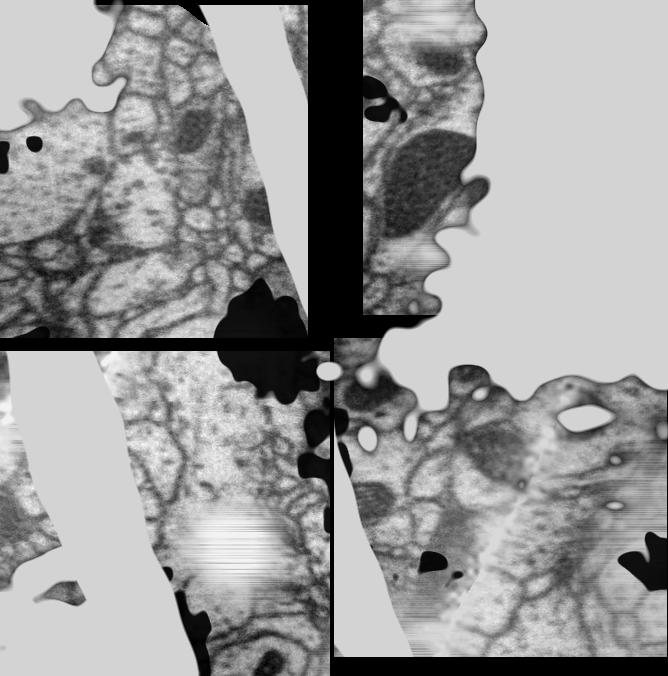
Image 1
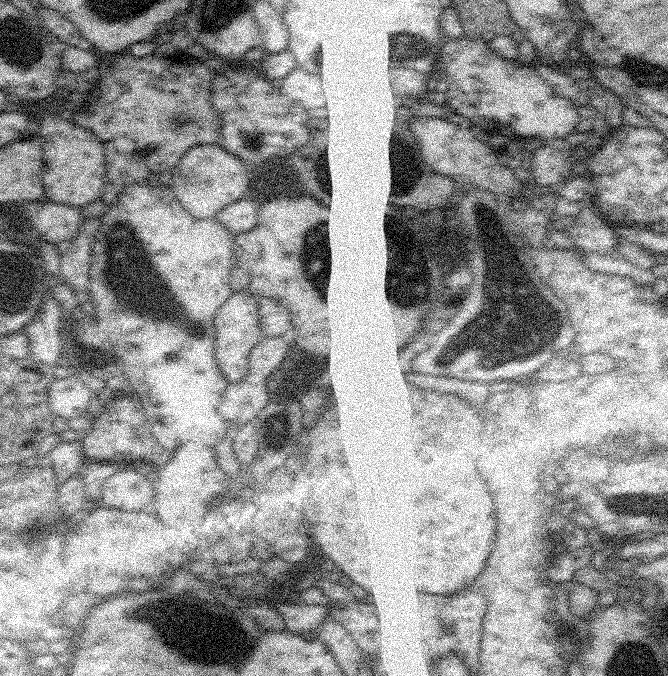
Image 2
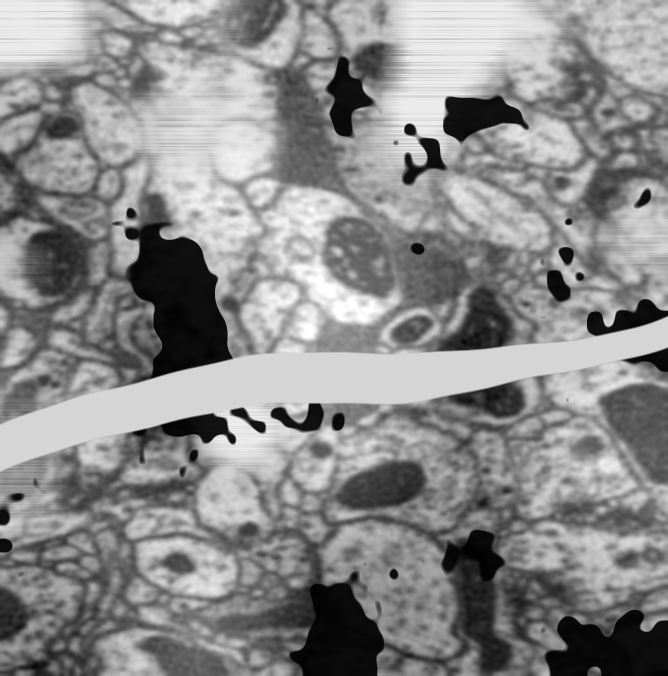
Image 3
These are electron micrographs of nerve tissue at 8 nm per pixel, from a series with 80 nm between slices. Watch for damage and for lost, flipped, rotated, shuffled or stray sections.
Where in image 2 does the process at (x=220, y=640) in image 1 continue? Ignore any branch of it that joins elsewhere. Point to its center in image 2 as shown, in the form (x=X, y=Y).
(x=127, y=489)

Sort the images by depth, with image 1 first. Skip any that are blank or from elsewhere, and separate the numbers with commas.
1, 3, 2

